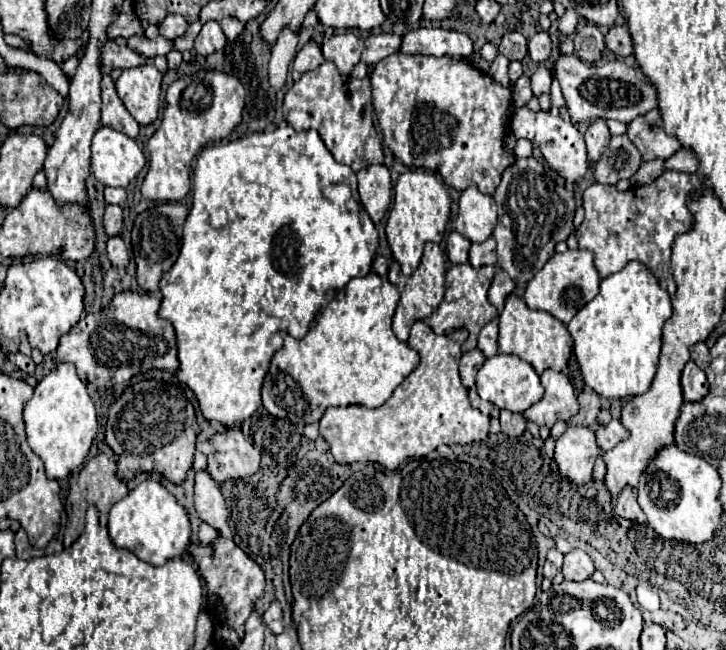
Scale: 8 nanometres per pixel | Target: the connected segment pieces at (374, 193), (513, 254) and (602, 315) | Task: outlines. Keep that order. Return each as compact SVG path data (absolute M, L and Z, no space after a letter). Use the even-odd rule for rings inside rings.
M368 165L358 173L358 193L374 223L380 223L392 201L392 179L384 165Z
M534 157L518 159L516 165L508 167L502 175L502 183L494 193L494 201L498 205L498 225L492 237L498 243L498 263L500 273L494 275L492 285L488 289L488 301L502 311L504 299L508 293L514 291L516 279L532 279L544 263L554 255L556 235L560 239L568 239L572 233L572 219L574 219L574 195L556 185L548 175L542 171L542 163ZM528 207L528 213L524 209Z
M630 261L622 271L602 279L600 293L566 325L574 339L574 353L584 383L608 399L646 393L658 365L660 331L670 315L672 305L668 293L642 263Z

